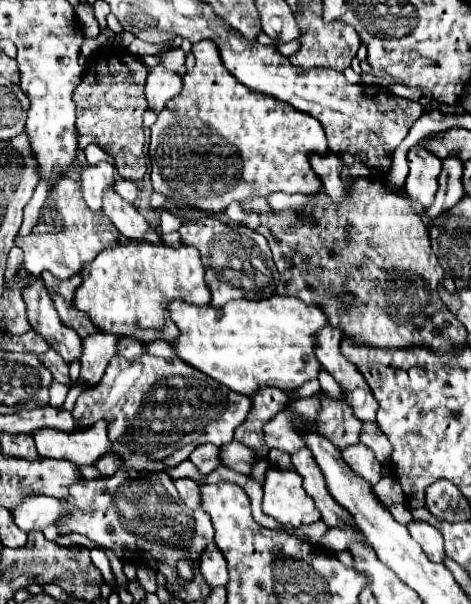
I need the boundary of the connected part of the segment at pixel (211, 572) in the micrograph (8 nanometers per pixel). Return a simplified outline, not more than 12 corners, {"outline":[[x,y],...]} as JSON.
{"outline":[[208,545],[200,573],[210,587],[228,583],[224,555]]}

